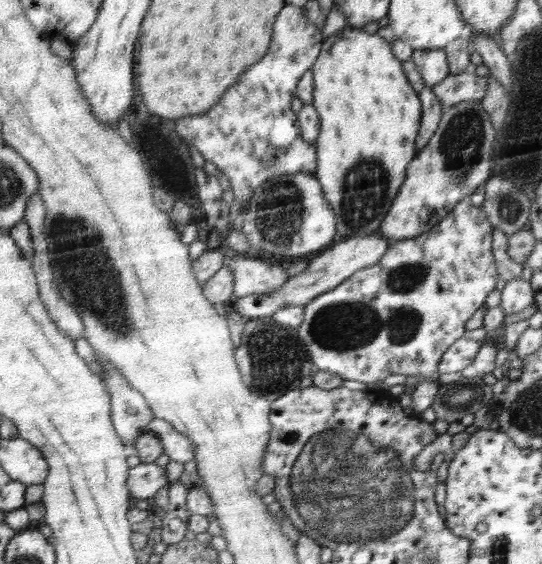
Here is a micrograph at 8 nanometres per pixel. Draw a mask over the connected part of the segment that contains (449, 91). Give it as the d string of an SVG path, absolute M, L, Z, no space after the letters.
M465 70L457 75L449 74L432 91L437 94L446 109L466 101L479 101L487 91L487 77L479 76L474 70Z

